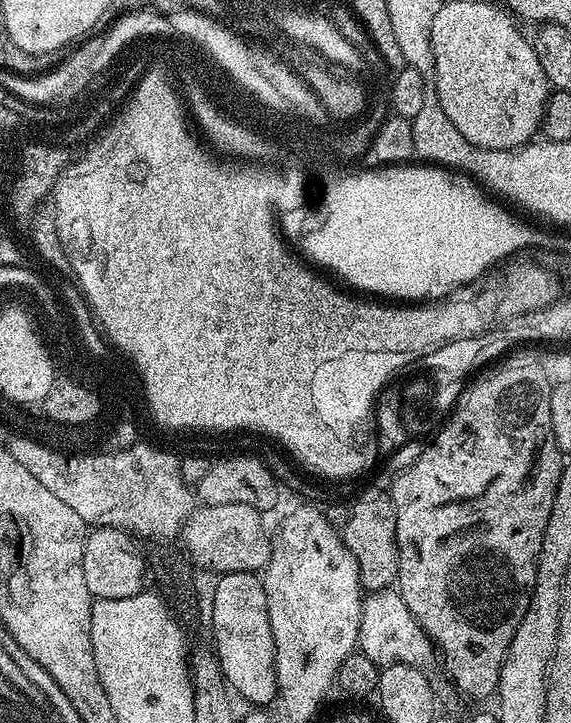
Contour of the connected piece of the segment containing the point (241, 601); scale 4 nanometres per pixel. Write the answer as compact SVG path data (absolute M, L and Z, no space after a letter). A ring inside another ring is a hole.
M256 572L221 575L212 598L212 626L216 632L214 651L224 676L253 706L271 705L276 687L276 647L268 621L263 579Z

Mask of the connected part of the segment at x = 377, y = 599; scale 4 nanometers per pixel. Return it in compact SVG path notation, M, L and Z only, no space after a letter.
M380 590L363 601L360 610L360 638L359 651L364 651L369 656L371 663L376 666L390 664L415 664L423 665L423 660L434 656L434 644L429 640L428 633L420 627L420 623L412 617L404 599L399 591Z

